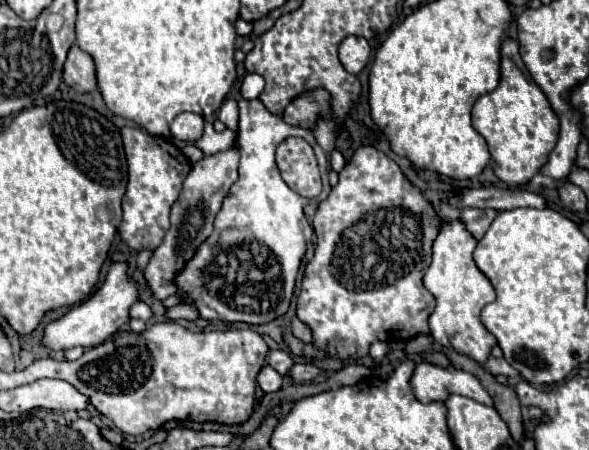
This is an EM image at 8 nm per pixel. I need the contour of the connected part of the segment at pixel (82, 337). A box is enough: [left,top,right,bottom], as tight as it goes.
[41,262,139,350]

